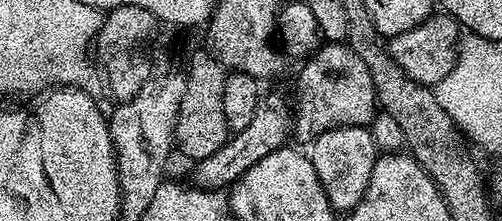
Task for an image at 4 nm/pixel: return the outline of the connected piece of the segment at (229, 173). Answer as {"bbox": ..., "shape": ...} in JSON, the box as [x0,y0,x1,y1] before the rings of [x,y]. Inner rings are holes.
{"bbox":[196,97,290,191],"shape":[[[272,97],[265,100],[256,108],[254,119],[250,119],[247,127],[242,127],[242,131],[232,133],[228,142],[222,147],[218,147],[213,155],[207,156],[206,159],[197,162],[196,179],[199,188],[205,188],[209,191],[226,189],[235,184],[235,181],[249,170],[254,163],[266,155],[270,155],[270,151],[278,151],[285,148],[289,133],[290,137],[290,109],[284,106],[284,101],[280,97]]]}

